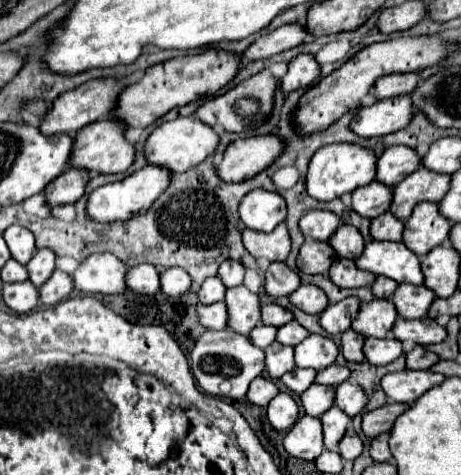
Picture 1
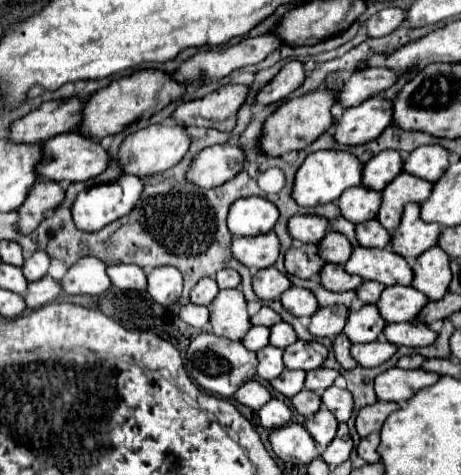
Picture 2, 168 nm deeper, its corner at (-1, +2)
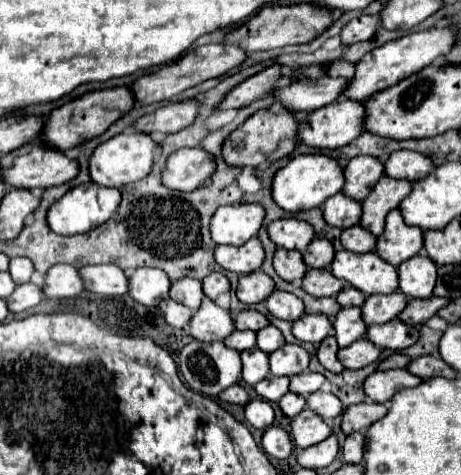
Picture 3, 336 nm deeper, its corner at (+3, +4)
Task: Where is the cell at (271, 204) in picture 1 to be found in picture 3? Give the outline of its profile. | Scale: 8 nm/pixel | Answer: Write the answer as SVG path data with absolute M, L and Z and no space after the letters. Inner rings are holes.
M260 204L220 206L210 220L210 234L216 244L242 246L258 234L264 220L264 208Z

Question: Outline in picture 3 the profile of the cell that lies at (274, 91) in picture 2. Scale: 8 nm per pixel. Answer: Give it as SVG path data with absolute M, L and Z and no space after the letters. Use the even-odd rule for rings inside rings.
M272 64L264 70L260 70L258 74L246 78L244 82L240 82L238 86L234 86L218 104L218 110L228 110L228 108L242 108L254 100L264 98L266 94L272 92L274 82L282 76L282 70L278 64Z

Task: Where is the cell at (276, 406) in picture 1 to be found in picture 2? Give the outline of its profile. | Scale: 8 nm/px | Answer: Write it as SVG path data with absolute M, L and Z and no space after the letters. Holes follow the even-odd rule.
M272 398L266 406L260 408L258 416L260 416L260 424L262 424L264 428L274 430L274 428L286 426L286 424L292 420L292 408L290 408L284 400Z

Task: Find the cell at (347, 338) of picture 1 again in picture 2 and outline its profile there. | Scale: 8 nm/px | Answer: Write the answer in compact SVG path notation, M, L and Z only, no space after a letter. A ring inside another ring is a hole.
M340 334L340 336L334 338L334 354L336 354L336 360L342 364L342 368L348 368L348 370L358 366L358 362L350 356L350 348L352 348L352 344L350 344L348 336Z

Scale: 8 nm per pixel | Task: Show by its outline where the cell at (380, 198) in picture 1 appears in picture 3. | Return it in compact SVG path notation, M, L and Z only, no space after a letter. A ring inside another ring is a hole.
M338 192L324 202L322 214L324 214L324 220L330 226L336 226L336 228L344 230L344 228L350 228L350 226L360 222L362 208L360 208L360 202L356 202L348 196L344 196L342 192Z

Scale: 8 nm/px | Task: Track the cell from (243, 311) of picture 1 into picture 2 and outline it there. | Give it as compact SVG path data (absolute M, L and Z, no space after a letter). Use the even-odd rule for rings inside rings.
M230 288L218 292L210 310L210 326L216 336L242 340L242 336L252 328L252 324L246 310L246 298L240 290Z

